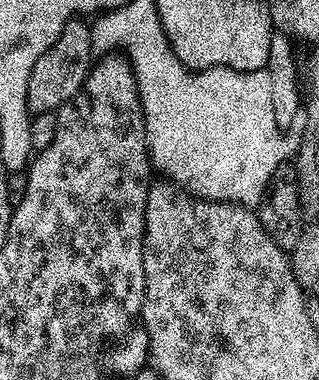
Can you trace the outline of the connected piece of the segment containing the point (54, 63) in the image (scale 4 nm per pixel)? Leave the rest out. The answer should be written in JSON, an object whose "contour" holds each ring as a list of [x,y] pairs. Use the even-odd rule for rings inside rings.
{"contour":[[[84,19],[69,20],[63,26],[63,34],[35,62],[35,70],[31,70],[31,78],[27,82],[27,102],[30,113],[56,112],[83,86],[89,77],[89,69],[95,63],[93,51],[93,30]]]}

